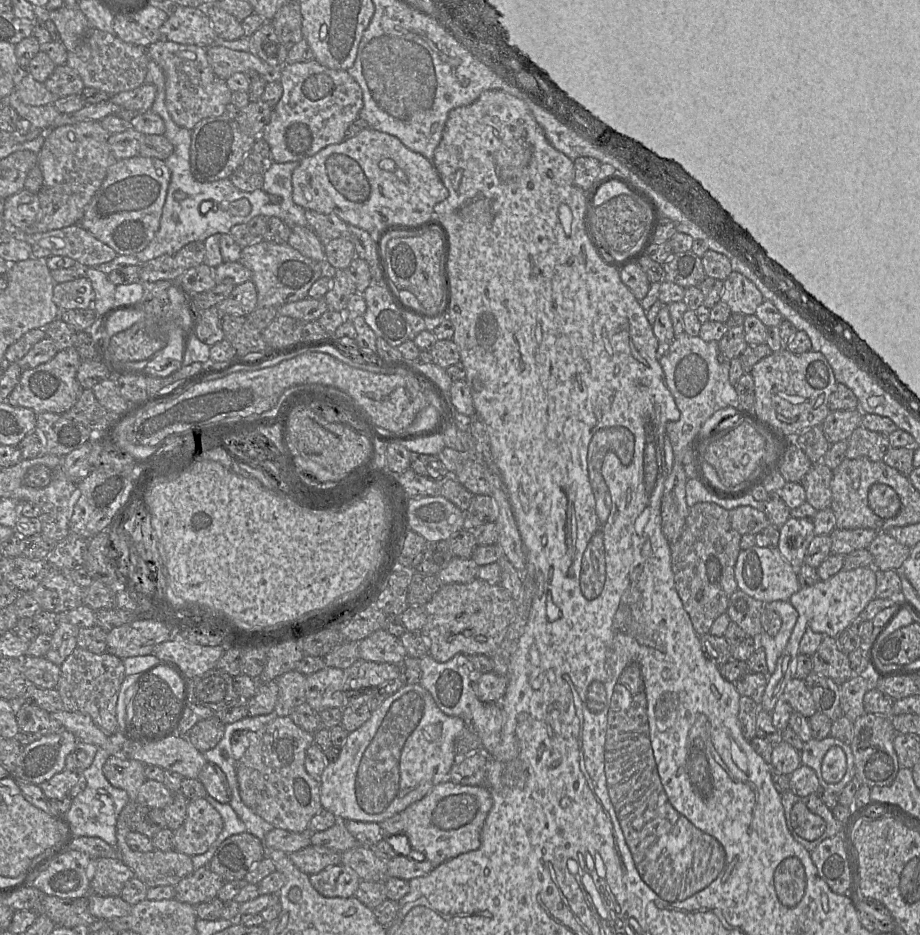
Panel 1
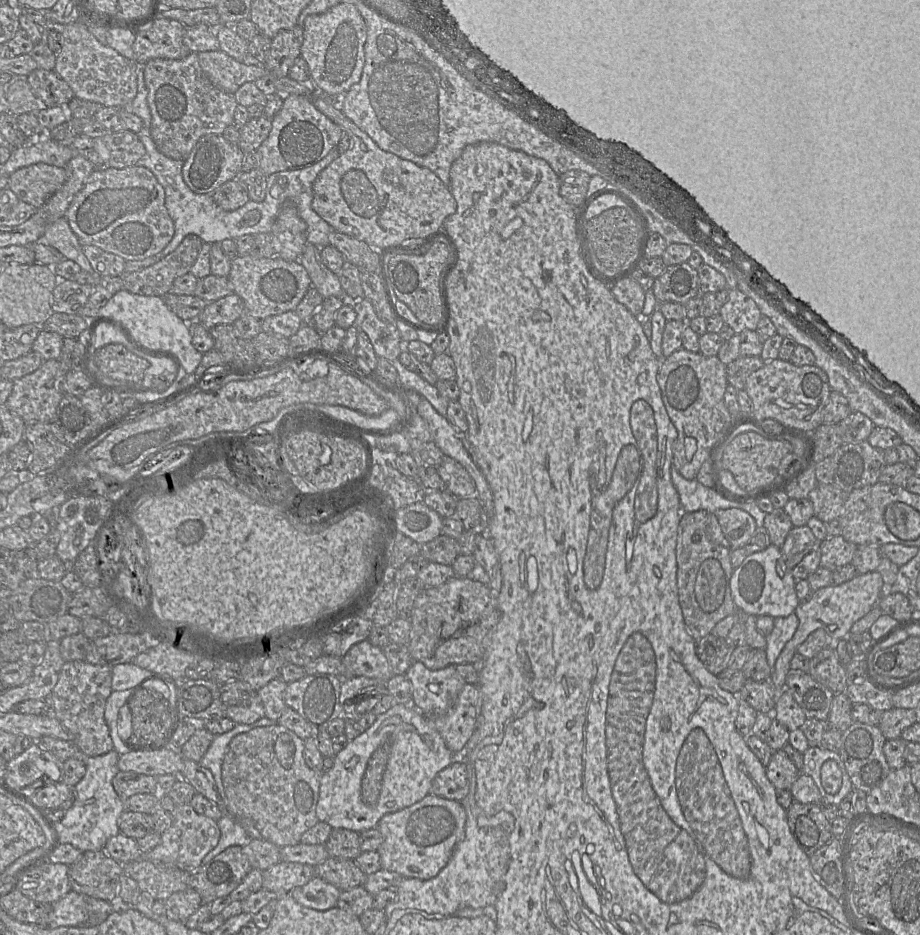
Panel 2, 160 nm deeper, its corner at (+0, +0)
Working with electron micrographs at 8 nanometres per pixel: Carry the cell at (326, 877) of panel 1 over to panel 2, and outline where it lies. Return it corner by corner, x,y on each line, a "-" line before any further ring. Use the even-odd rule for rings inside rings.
314,877
306,884
294,888
290,895
305,907
325,911
337,905
340,893
341,890
336,886

